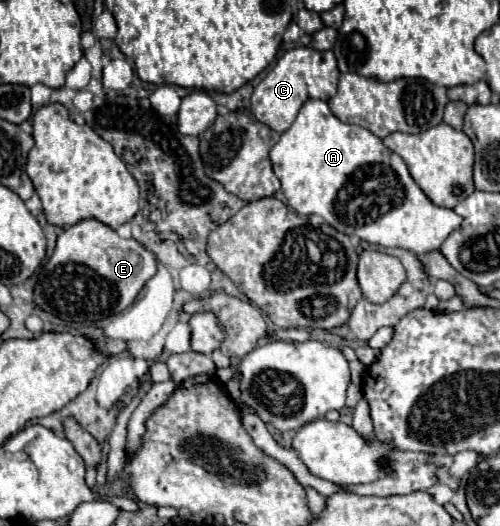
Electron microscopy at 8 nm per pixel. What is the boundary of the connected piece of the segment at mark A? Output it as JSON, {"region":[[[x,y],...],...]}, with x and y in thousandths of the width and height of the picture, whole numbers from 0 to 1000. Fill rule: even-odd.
{"region":[[[616,190],[588,236],[560,259],[560,266],[540,285],[540,304],[548,331],[564,350],[564,365],[576,388],[596,407],[644,411],[664,433],[688,445],[712,445],[720,456],[740,464],[760,464],[776,471],[812,471],[836,487],[860,475],[876,475],[880,464],[912,437],[924,414],[896,395],[868,392],[860,376],[824,342],[808,304],[776,285],[756,259],[740,247],[680,232],[656,205],[648,190]]]}

